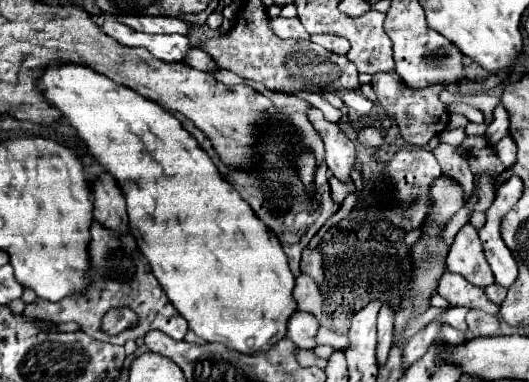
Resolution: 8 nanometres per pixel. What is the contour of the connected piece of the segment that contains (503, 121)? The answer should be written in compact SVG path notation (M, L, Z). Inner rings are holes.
M497 106L493 110L493 122L489 124L487 128L487 140L495 146L501 138L505 138L509 134L509 116L507 116L507 110L503 106Z

